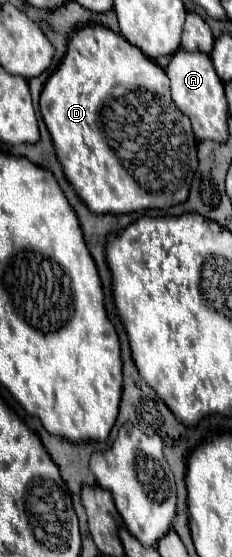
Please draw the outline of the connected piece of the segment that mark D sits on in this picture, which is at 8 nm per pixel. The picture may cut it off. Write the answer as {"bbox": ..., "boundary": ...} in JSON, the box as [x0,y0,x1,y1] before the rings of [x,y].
{"bbox":[40,24,198,214],"boundary":[[[84,24],[82,28],[72,32],[72,38],[68,40],[68,46],[66,46],[66,54],[62,58],[62,64],[44,84],[44,90],[40,94],[40,112],[42,112],[42,118],[48,126],[50,136],[54,140],[56,156],[58,156],[58,162],[62,164],[62,170],[64,170],[68,182],[74,186],[78,196],[84,200],[84,204],[92,212],[96,212],[96,214],[108,214],[108,212],[110,214],[128,214],[128,212],[152,210],[152,208],[172,208],[172,206],[176,206],[188,198],[190,182],[192,182],[192,176],[196,170],[196,146],[198,146],[194,132],[192,132],[192,126],[190,126],[190,120],[186,118],[186,114],[182,114],[174,106],[174,100],[170,98],[168,78],[166,78],[164,70],[160,66],[156,66],[150,58],[146,58],[136,46],[126,42],[126,38],[112,32],[110,28],[106,28],[102,24],[96,24],[96,26]]]}

